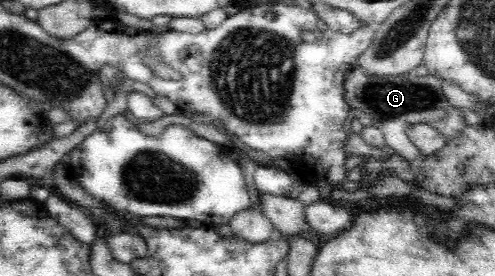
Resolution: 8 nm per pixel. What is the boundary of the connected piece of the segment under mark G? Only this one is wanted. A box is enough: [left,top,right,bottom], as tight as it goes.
[342,64,453,161]

